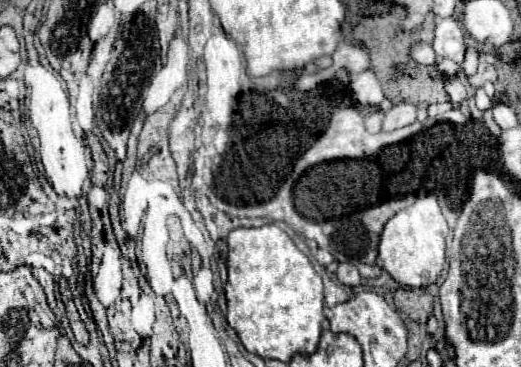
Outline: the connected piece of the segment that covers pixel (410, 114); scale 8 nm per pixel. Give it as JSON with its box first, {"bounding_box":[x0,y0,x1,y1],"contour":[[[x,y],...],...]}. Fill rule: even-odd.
{"bounding_box":[384,101,418,131],"contour":[[[402,101],[402,103],[394,105],[384,117],[384,131],[392,131],[392,129],[414,123],[416,121],[416,111],[418,111],[416,105],[408,103],[408,101]]]}

